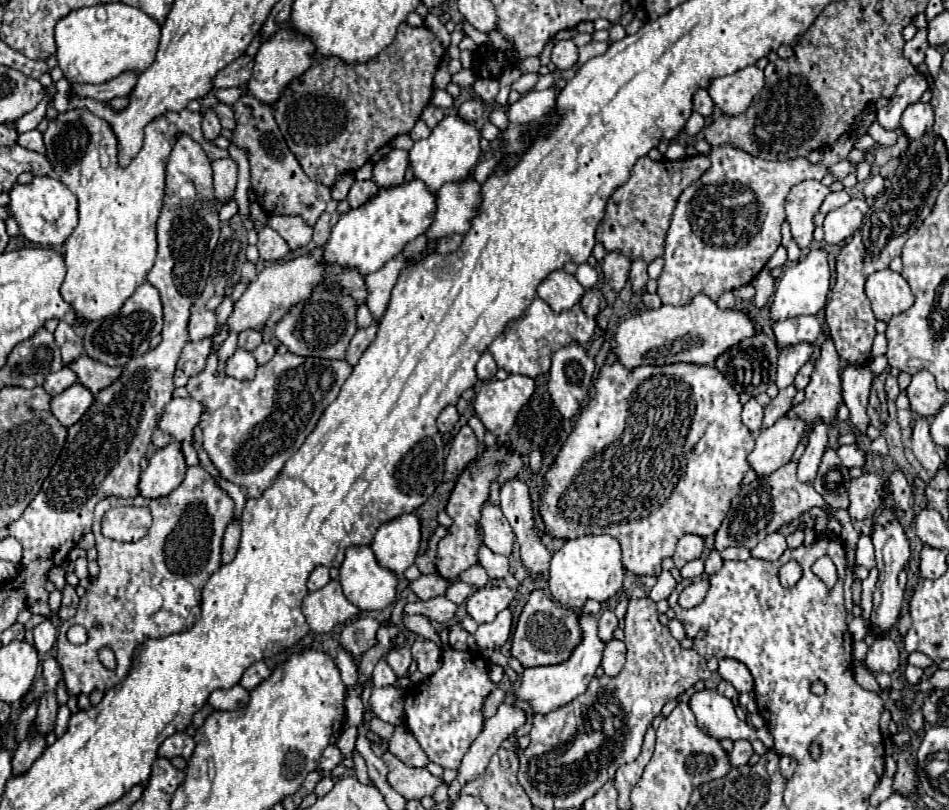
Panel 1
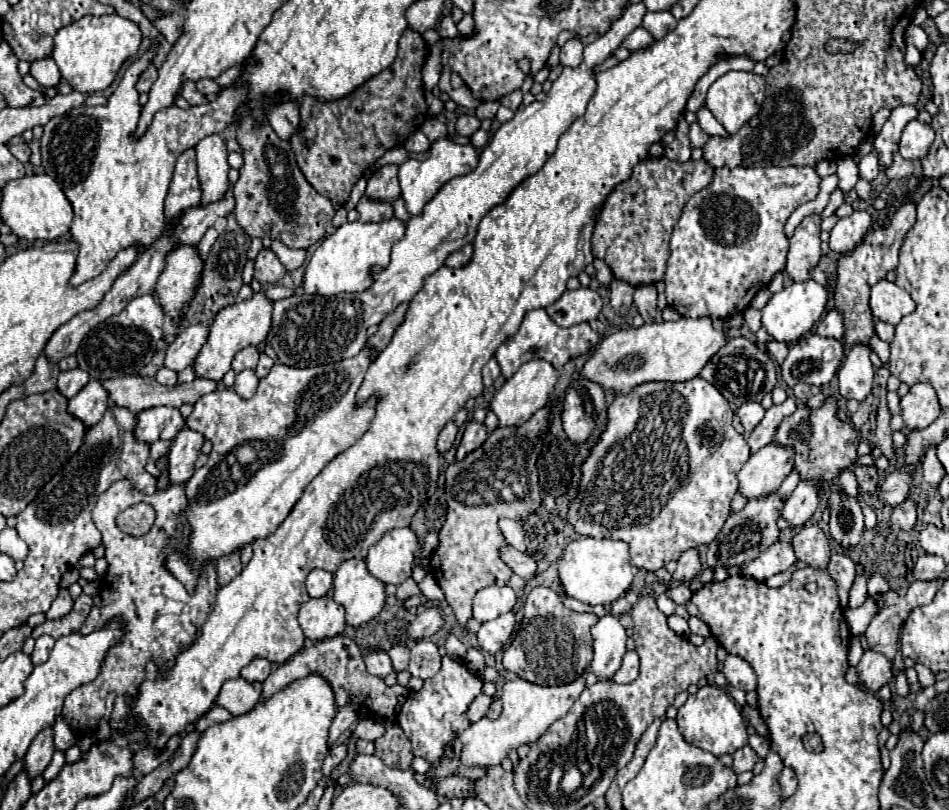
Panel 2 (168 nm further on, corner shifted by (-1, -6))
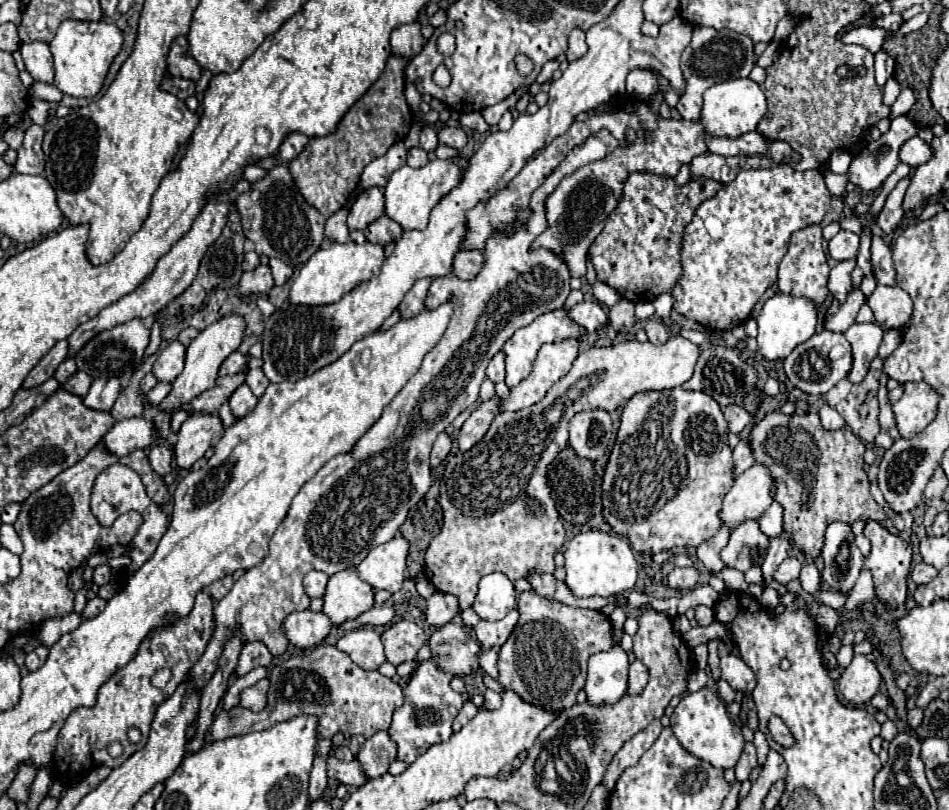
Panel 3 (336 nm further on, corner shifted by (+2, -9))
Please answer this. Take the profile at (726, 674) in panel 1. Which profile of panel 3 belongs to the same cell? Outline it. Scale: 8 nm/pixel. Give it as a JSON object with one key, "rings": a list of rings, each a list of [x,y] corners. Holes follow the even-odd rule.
{"rings":[[[723,655],[721,657],[721,679],[725,679],[735,691],[741,693],[749,693],[755,689],[757,679],[755,673],[749,669],[749,665],[745,665],[745,661],[737,655]]]}

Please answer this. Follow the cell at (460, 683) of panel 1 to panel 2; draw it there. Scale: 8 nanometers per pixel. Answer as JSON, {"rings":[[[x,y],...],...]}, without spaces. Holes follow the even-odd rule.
{"rings":[[[444,656],[440,672],[434,678],[424,680],[422,690],[410,692],[398,714],[398,724],[410,738],[414,756],[422,756],[430,764],[440,762],[440,754],[448,754],[448,742],[452,742],[456,734],[462,734],[470,726],[466,712],[472,700],[480,694],[482,678],[478,674],[472,674],[472,670],[468,670],[462,660],[452,660],[450,656]]]}

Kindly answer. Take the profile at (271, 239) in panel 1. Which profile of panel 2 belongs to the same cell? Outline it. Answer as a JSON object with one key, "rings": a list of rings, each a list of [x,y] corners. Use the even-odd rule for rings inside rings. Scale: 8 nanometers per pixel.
{"rings":[[[262,248],[254,262],[254,278],[258,282],[278,282],[284,274],[286,270],[272,252],[272,248]]]}

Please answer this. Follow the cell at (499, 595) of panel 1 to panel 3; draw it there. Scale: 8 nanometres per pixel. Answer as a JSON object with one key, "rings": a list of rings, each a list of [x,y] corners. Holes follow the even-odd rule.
{"rings":[[[489,573],[479,581],[473,609],[481,619],[499,621],[517,605],[513,583],[503,573]]]}

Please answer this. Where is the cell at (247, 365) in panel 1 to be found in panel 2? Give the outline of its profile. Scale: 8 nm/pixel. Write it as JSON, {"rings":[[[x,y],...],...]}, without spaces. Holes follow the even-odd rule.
{"rings":[[[242,370],[242,372],[236,376],[234,390],[236,390],[238,396],[242,396],[242,398],[252,398],[254,392],[256,392],[256,386],[258,386],[258,378],[256,378],[256,372],[254,372],[254,370]]]}

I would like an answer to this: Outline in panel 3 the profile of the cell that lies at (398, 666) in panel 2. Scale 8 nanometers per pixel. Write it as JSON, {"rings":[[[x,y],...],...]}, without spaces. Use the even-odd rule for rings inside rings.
{"rings":[[[399,621],[381,633],[385,657],[393,665],[413,661],[417,651],[425,645],[425,633],[415,621]]]}

